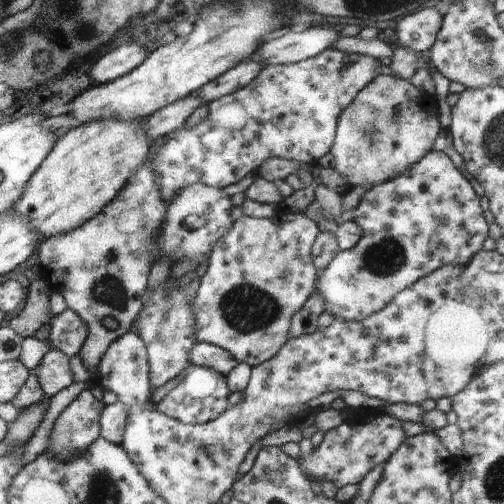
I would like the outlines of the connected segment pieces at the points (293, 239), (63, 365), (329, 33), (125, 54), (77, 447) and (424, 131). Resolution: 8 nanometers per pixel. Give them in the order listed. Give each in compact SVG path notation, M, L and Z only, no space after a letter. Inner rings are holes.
M280 206L274 218L241 216L232 230L215 244L209 254L208 269L197 280L192 310L195 316L195 340L227 350L238 363L255 367L269 361L288 340L292 317L314 292L320 275L313 263L312 245L320 234L317 222L306 214Z
M51 348L35 368L34 373L46 398L50 399L75 382L70 359L62 351Z
M311 27L297 34L284 30L276 33L270 42L262 42L250 58L262 66L298 63L321 54L338 37L332 28Z
M135 43L120 46L108 54L104 54L102 58L98 58L96 64L90 68L89 76L97 85L112 83L135 71L140 64L143 64L147 56L146 49Z
M90 389L83 390L58 417L51 434L51 440L48 448L44 451L46 454L54 454L59 459L66 460L72 455L82 454L100 437L100 415L105 404L98 401Z
M378 74L357 94L353 105L339 114L334 145L330 150L334 155L332 167L352 188L393 179L431 150L440 130L438 100L434 93L422 92L406 79Z

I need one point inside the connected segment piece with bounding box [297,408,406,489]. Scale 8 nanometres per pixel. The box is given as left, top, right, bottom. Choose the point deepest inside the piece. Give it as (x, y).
(347, 453)

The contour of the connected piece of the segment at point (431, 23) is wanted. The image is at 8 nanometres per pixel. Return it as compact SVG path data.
M426 8L401 17L395 28L398 42L414 52L426 52L436 42L443 16L438 8Z

